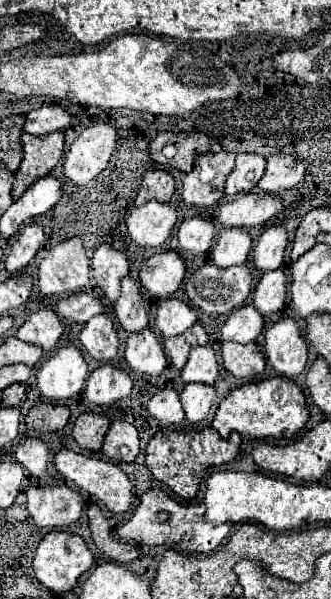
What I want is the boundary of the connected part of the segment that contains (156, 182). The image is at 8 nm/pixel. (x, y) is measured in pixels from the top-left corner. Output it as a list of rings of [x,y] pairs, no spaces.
[[[150,169],[144,173],[140,189],[134,199],[134,207],[142,207],[148,201],[160,201],[168,203],[174,193],[174,179],[170,173],[160,171],[160,169]]]

